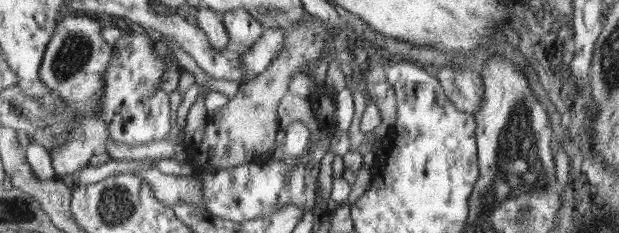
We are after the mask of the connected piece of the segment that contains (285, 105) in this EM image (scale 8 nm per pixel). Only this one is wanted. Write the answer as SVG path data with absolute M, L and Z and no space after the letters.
M287 92L280 101L278 107L278 124L281 128L292 124L295 121L301 123L309 129L310 133L319 132L317 121L315 121L310 102L297 94Z

